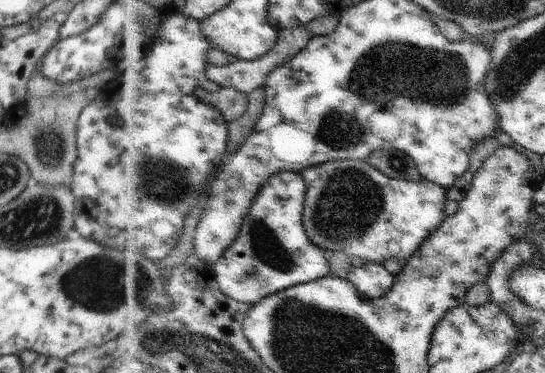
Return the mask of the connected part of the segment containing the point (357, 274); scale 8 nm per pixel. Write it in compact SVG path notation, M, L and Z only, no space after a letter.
M370 262L366 263L364 267L355 268L346 279L351 280L367 297L377 299L385 297L394 289L397 277L390 269L387 269L385 264L374 264Z

